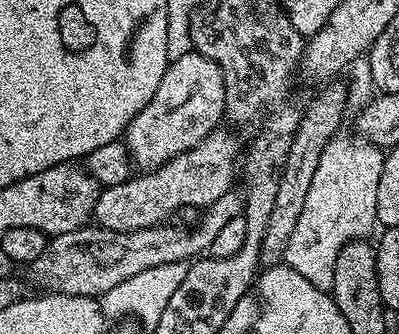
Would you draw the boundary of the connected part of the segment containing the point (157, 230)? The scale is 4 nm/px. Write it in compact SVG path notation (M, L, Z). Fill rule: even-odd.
M230 192L204 207L200 222L188 228L177 224L162 224L135 232L115 232L90 224L75 232L55 234L49 238L47 248L43 248L43 256L28 263L29 278L33 282L49 282L48 289L54 294L97 298L156 265L185 262L204 255L216 234L230 220L240 218L242 214L242 195Z

